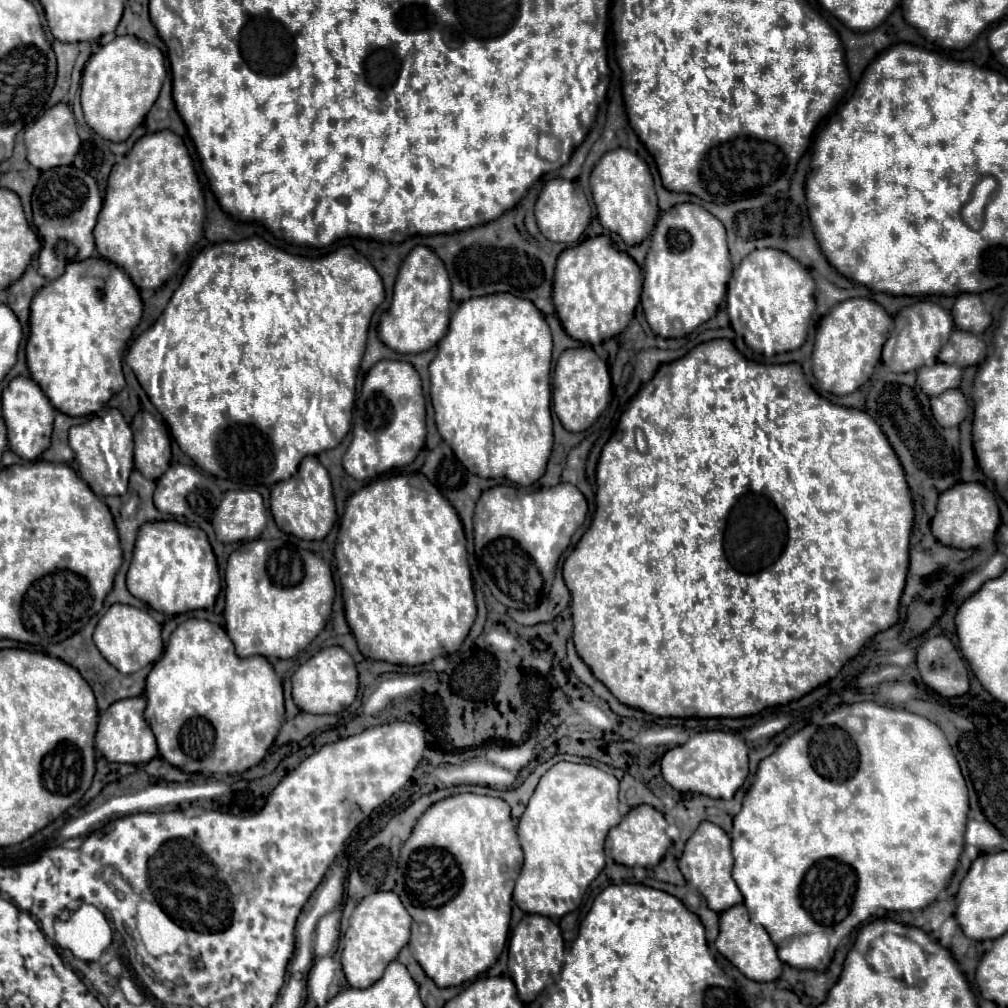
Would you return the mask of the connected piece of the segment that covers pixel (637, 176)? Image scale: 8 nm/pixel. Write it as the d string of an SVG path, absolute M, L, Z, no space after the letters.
M617 148L603 154L591 172L591 193L601 226L619 234L625 244L641 244L651 234L660 210L651 172L635 152Z

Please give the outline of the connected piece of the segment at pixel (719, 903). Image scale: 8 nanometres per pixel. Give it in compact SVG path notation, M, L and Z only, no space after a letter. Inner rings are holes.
M701 822L701 826L685 844L683 856L679 860L679 870L685 876L685 880L691 882L705 896L709 908L717 914L723 912L725 908L731 908L733 904L743 902L743 896L735 880L731 878L731 868L733 868L733 854L731 854L729 836L713 822Z

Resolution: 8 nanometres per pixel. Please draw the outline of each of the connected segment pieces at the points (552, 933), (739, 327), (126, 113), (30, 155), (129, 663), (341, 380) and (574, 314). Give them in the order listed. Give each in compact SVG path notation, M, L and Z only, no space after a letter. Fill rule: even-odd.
M539 914L523 916L517 928L512 930L508 942L508 974L513 978L515 986L519 988L518 996L523 1000L523 1004L531 1004L530 1002L536 1000L542 991L547 997L549 994L547 984L551 984L553 980L553 986L555 986L555 982L560 980L566 946L561 938L559 926L551 918L545 918Z
M753 250L741 264L733 264L723 298L731 326L759 354L773 356L797 350L807 338L807 322L815 310L815 282L807 268L781 250Z
M117 36L95 52L83 70L81 104L85 122L111 142L125 142L145 120L145 114L159 96L167 72L165 58L157 46L141 42L135 36Z
M55 104L49 108L27 132L25 132L25 148L27 148L27 160L39 168L39 170L49 170L57 166L69 166L79 150L79 134L75 126L75 116L67 104Z
M113 604L105 616L99 620L93 642L99 648L101 656L115 666L123 674L133 674L141 670L147 664L153 664L161 658L163 654L163 640L161 640L161 626L155 622L155 618L139 608L133 606L123 606L123 604Z
M259 236L241 242L219 242L204 248L193 260L189 272L185 274L181 286L171 296L161 318L131 344L125 362L131 366L141 388L147 392L149 400L155 404L155 408L167 422L171 436L175 438L179 448L201 470L217 478L237 482L243 488L257 488L259 484L273 486L275 482L289 480L289 476L297 472L297 466L305 456L313 456L323 450L335 448L349 432L351 410L355 400L355 380L365 352L369 320L375 308L383 302L383 298L385 294L381 276L367 262L367 258L359 254L353 246L343 246L333 254L327 254L325 258L311 259L277 250Z
M597 236L563 250L557 258L553 304L565 332L573 340L601 344L627 328L639 304L641 288L643 274L635 260L613 248L607 236Z

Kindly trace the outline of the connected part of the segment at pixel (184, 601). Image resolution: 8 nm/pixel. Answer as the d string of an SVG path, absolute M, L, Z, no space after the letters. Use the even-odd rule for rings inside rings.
M175 520L143 524L127 572L127 588L135 598L169 616L199 608L211 610L221 590L221 580L207 534L201 528L191 528Z

